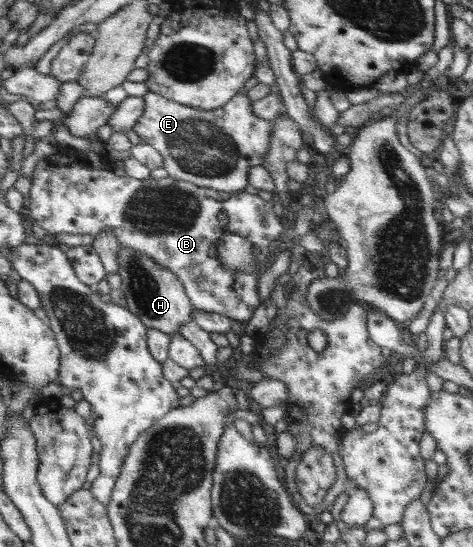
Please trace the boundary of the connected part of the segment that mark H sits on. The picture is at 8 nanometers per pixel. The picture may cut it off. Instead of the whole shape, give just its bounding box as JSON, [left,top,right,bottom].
[119,246,196,334]

